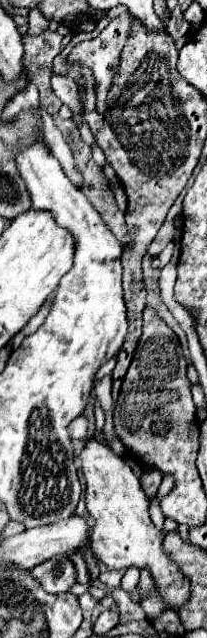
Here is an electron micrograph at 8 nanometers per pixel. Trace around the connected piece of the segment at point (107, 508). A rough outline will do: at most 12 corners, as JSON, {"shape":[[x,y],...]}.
{"shape":[[90,439],[80,455],[90,547],[108,569],[148,569],[172,611],[190,583],[132,469]]}

